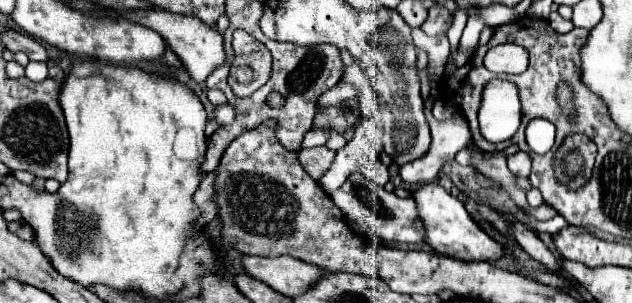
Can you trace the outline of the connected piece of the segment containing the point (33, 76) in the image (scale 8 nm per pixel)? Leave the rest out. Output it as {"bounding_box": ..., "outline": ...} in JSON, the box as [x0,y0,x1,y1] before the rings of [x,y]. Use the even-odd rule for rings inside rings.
{"bounding_box":[25,62,47,82],"outline":[[[29,62],[25,70],[27,70],[25,76],[33,82],[39,82],[39,80],[47,78],[47,64],[43,64],[43,62]]]}

